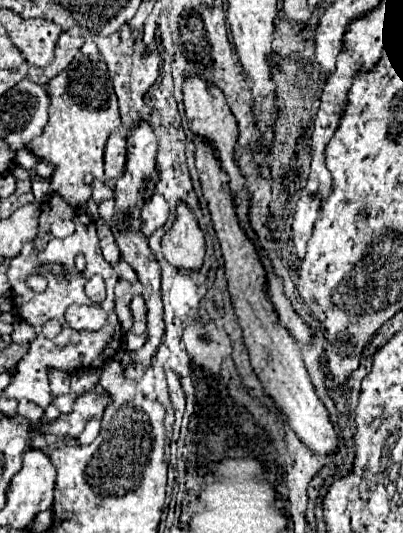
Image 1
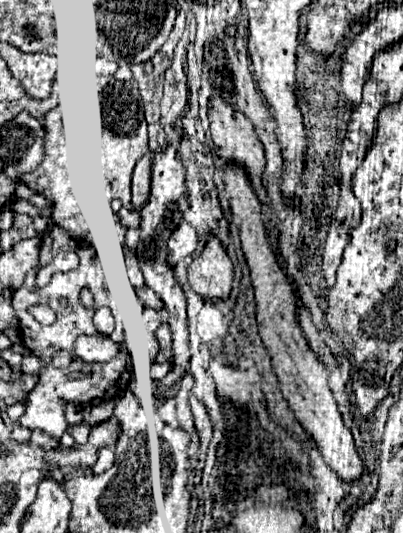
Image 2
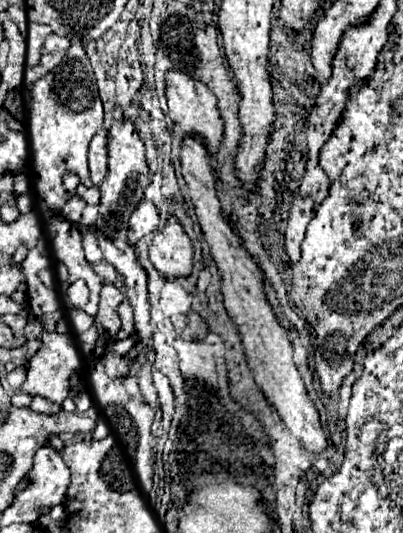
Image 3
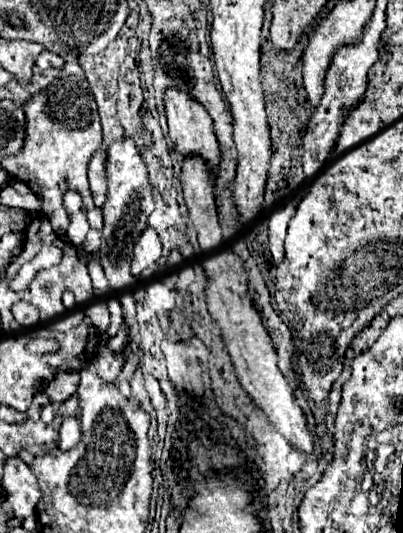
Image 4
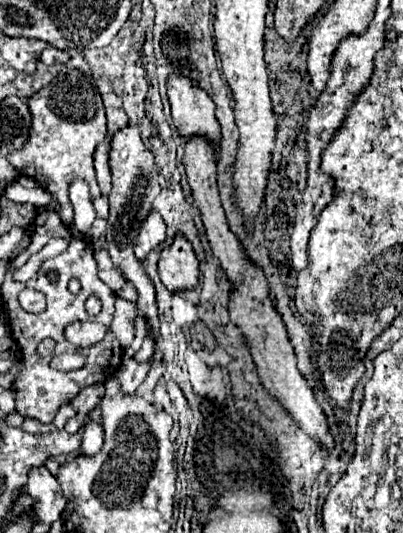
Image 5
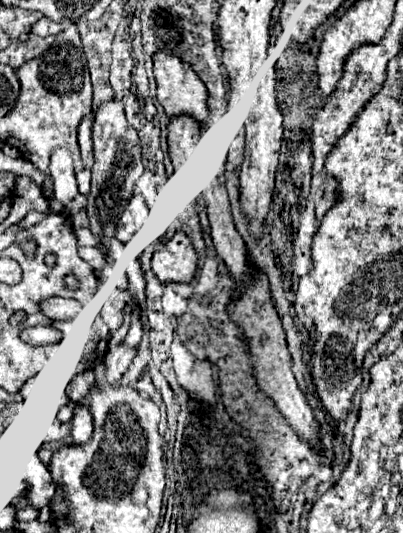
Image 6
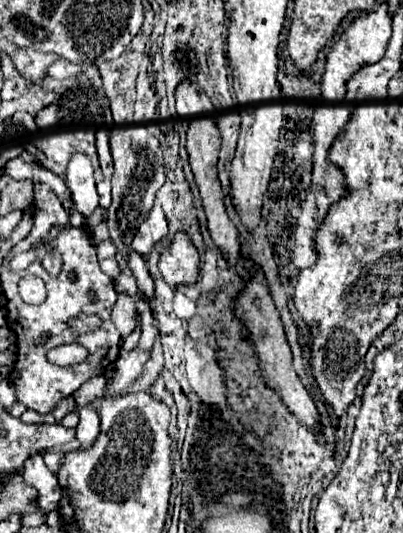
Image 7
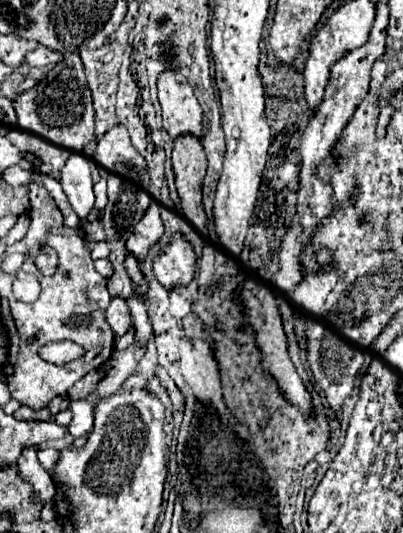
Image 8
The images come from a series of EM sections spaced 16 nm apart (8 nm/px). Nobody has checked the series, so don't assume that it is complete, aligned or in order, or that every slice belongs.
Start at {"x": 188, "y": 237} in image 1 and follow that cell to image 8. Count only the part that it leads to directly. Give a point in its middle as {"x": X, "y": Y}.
{"x": 175, "y": 266}

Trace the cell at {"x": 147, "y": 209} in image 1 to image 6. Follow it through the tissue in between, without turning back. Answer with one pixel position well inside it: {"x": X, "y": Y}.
{"x": 136, "y": 218}

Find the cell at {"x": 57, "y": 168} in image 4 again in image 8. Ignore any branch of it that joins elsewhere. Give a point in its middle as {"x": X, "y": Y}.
{"x": 56, "y": 119}

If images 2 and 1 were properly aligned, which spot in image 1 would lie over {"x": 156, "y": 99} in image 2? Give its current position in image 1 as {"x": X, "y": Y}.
{"x": 125, "y": 72}

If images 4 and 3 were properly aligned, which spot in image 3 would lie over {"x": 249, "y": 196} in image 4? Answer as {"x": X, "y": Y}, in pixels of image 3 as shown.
{"x": 248, "y": 169}

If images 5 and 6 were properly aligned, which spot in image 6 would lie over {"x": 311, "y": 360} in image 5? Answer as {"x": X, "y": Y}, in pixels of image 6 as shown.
{"x": 307, "y": 365}

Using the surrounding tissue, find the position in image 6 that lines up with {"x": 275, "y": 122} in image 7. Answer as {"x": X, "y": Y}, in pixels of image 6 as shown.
{"x": 276, "y": 133}

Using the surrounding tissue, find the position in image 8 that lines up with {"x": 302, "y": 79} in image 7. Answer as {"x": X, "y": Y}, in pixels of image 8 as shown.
{"x": 284, "y": 68}

